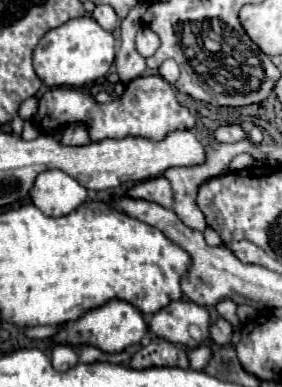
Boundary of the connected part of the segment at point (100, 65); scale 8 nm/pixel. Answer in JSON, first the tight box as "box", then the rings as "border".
{"box":[33,16,115,88],"border":[[[81,16],[49,30],[37,44],[33,54],[33,68],[37,76],[51,88],[57,86],[85,86],[105,76],[115,60],[115,38],[103,30],[93,18]]]}

